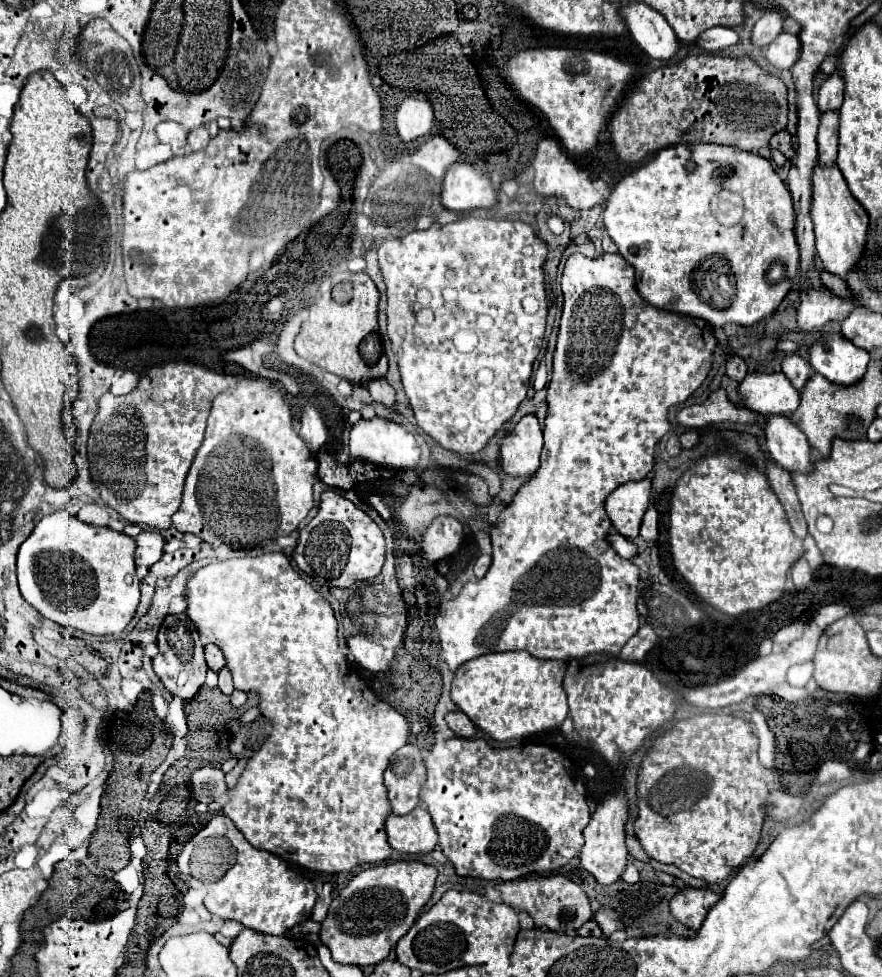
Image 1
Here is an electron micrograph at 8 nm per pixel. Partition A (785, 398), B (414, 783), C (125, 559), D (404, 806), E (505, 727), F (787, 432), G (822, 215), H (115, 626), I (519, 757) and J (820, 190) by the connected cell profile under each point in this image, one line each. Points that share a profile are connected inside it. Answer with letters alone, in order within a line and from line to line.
A
B D
C H
E
F
G J
I

